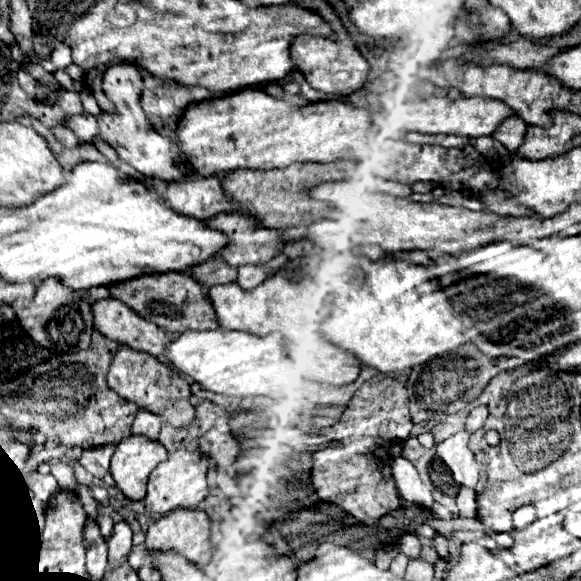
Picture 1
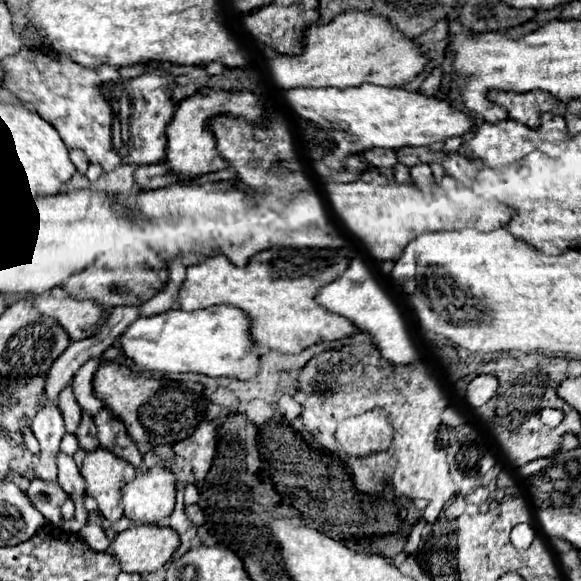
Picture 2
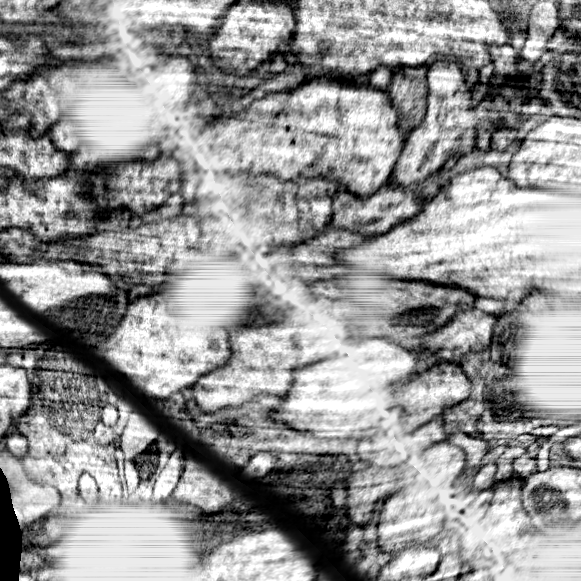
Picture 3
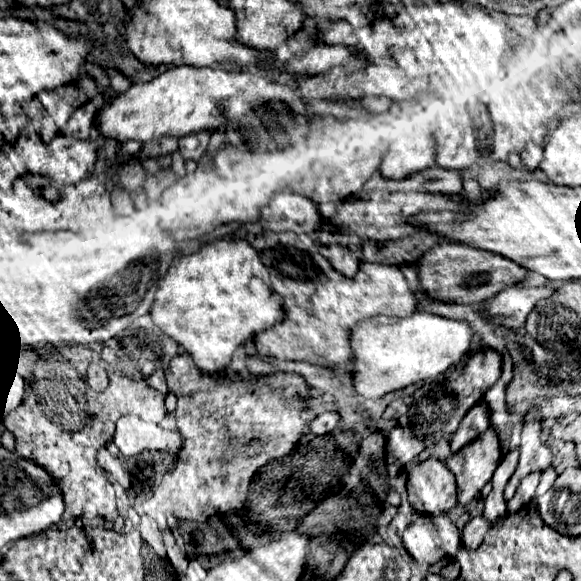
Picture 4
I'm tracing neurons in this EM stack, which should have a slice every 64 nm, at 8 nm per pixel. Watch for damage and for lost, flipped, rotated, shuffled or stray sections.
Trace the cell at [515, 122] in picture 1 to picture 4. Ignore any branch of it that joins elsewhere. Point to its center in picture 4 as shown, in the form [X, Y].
[80, 125]

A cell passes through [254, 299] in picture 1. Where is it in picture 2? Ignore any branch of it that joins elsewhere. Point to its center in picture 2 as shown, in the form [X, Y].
[276, 292]

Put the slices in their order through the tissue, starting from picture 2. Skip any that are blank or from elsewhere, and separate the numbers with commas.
2, 4, 3, 1

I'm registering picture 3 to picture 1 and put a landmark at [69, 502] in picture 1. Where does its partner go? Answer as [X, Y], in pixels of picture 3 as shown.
[502, 480]

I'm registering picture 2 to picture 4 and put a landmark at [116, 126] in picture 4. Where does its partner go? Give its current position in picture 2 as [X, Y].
[460, 127]

